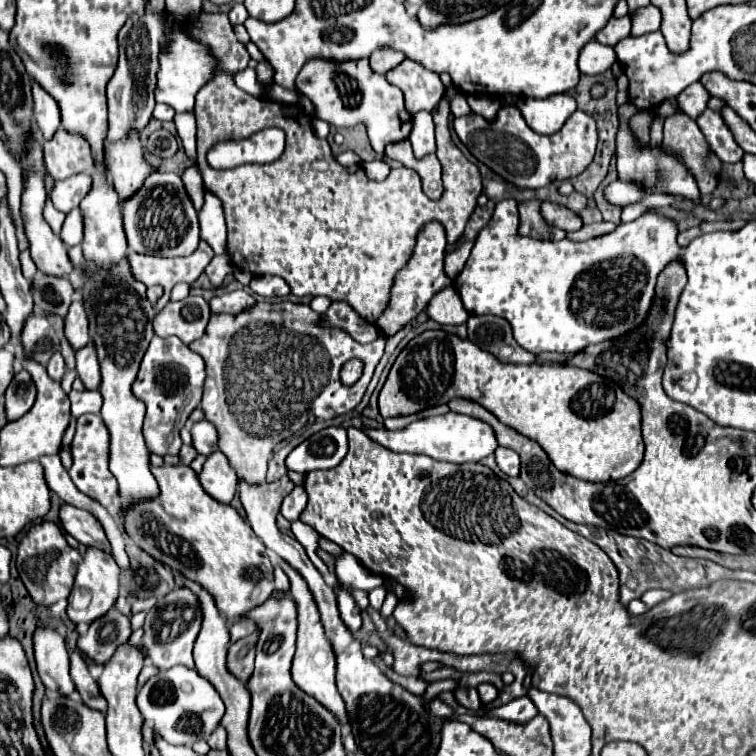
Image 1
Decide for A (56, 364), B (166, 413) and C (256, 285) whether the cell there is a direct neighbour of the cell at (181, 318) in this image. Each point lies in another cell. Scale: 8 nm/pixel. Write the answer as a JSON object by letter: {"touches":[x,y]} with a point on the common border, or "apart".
{"A":"apart","B":{"touches":[171,336]},"C":"apart"}

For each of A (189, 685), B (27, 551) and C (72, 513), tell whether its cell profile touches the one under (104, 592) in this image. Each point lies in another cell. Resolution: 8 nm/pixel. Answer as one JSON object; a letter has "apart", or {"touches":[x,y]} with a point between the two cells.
{"A":"apart","B":{"touches":[75,573]},"C":{"touches":[99,547]}}

